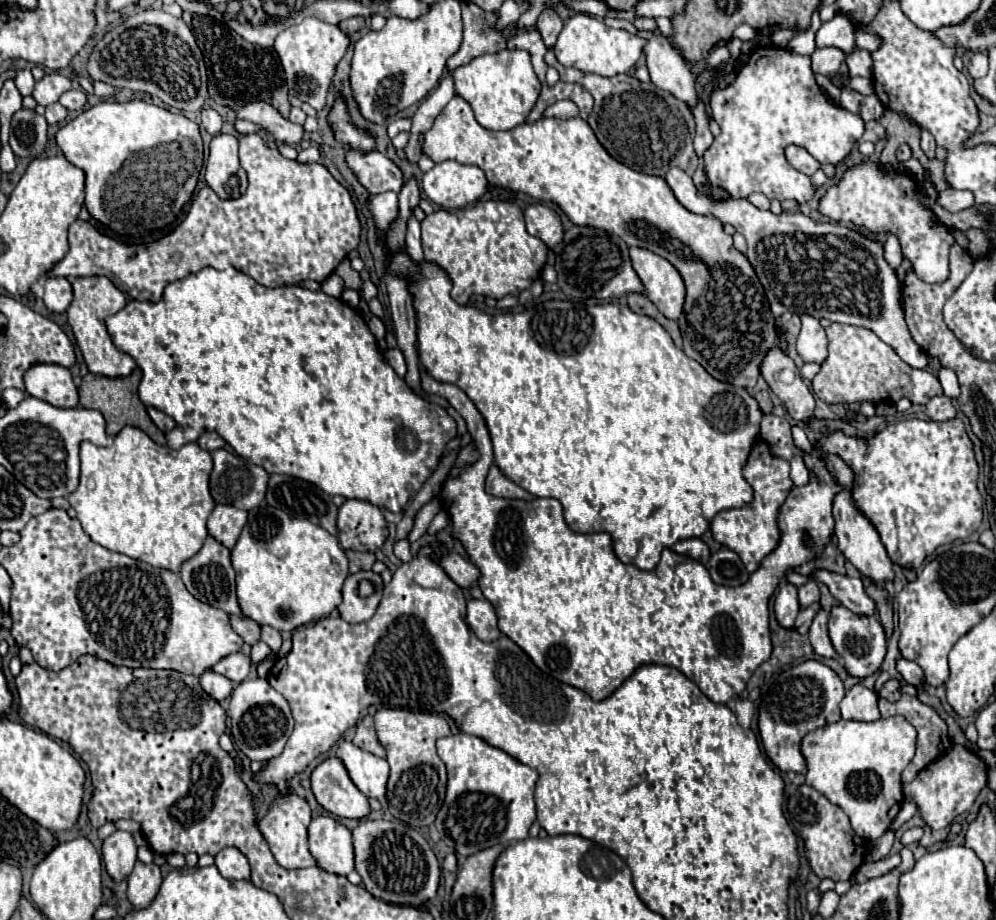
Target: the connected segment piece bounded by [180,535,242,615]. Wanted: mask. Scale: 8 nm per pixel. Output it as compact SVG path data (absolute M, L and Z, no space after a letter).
M206 537L202 549L186 559L180 567L180 575L182 581L186 585L186 589L202 603L208 603L212 607L224 609L226 613L234 613L234 615L242 615L240 607L238 607L238 599L236 599L236 581L234 581L234 569L230 563L230 549L226 549L222 543L214 541L214 537Z

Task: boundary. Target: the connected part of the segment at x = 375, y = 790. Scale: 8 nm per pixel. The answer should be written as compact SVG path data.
M340 741L336 755L346 765L354 785L366 795L376 797L382 805L386 803L386 781L388 763L372 753L358 749L352 741Z

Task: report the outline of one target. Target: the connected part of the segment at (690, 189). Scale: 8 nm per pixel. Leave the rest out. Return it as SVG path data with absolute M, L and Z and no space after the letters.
M670 169L666 175L666 181L670 189L674 191L676 199L692 213L700 215L712 215L720 219L722 223L734 225L738 233L744 235L748 245L748 261L754 267L764 293L768 297L770 309L776 317L780 317L786 311L798 313L798 315L812 315L816 319L830 319L846 325L856 325L870 329L876 333L886 345L890 345L896 355L908 363L914 369L924 369L928 365L928 355L914 343L908 325L904 321L904 309L902 309L902 297L900 297L900 281L896 277L896 271L886 263L884 259L884 245L880 241L868 239L860 235L858 231L842 225L842 223L818 223L812 221L804 213L788 213L782 211L780 215L774 215L772 211L762 211L754 207L746 199L728 199L728 201L712 201L708 195L698 193L698 189L692 183L692 177L686 175L682 169Z

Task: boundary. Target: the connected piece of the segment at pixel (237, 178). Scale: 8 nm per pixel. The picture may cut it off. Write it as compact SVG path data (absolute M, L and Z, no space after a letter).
M214 135L204 177L222 199L234 199L246 191L248 179L238 161L238 139L234 135Z

